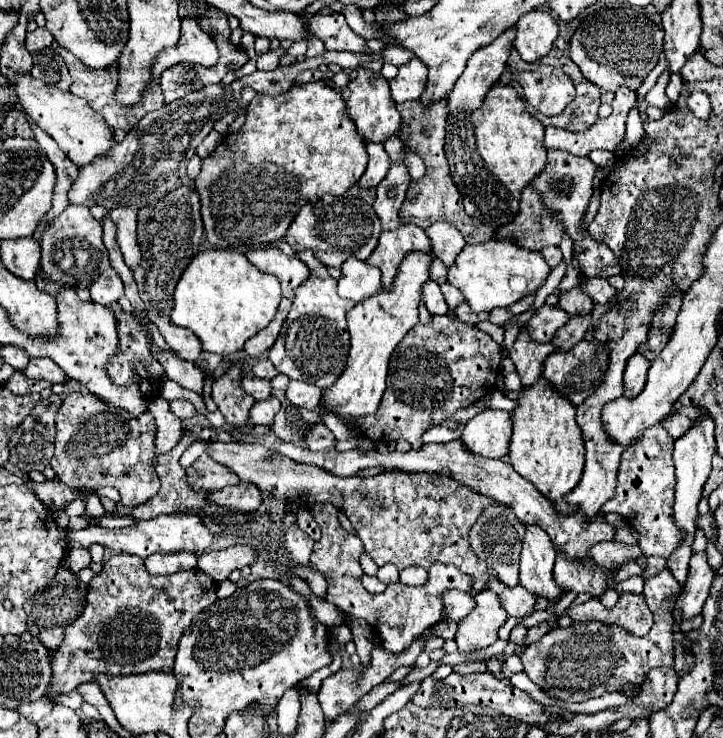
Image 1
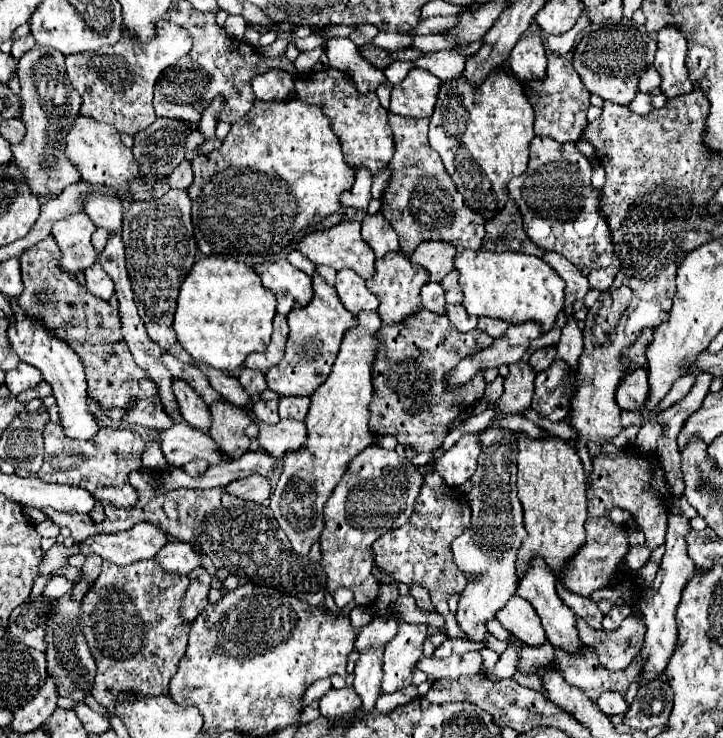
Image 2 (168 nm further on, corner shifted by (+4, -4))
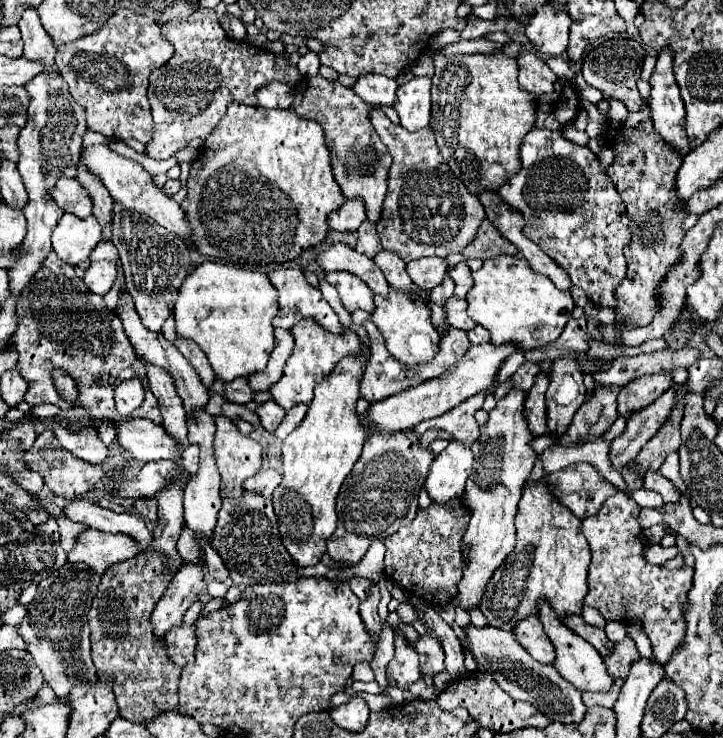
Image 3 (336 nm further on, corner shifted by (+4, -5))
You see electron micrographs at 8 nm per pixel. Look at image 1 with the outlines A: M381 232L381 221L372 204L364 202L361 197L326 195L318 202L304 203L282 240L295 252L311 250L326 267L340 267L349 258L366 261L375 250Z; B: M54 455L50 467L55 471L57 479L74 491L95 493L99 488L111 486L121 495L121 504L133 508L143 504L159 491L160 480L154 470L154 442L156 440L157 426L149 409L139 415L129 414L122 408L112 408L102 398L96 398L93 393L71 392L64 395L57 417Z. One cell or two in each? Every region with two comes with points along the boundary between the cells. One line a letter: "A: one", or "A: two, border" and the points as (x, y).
A: one
B: one

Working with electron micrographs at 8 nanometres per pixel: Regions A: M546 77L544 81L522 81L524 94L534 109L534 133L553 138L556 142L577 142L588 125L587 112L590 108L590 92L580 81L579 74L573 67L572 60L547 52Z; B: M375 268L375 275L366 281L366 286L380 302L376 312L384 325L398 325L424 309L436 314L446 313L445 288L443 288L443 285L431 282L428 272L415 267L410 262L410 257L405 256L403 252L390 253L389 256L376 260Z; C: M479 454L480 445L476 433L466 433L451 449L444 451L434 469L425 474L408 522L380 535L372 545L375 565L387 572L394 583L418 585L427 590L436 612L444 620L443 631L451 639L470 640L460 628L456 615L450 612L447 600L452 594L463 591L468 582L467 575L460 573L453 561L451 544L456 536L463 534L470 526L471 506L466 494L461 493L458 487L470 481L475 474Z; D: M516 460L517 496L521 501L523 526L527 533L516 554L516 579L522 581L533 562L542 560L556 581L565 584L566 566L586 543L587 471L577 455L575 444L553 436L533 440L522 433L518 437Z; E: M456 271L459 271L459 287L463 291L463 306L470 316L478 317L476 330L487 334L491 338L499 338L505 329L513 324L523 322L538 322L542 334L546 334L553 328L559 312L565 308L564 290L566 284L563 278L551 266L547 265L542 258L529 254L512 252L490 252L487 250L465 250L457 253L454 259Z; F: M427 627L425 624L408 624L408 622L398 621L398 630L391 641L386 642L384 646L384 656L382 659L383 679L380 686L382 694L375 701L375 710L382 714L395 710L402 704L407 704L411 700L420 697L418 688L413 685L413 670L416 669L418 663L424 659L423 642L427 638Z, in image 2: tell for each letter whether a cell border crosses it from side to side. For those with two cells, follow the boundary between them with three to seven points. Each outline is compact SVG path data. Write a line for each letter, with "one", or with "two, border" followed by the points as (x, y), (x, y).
A: one
B: two, border (429, 281), (420, 289), (419, 293), (424, 308)
C: two, border (433, 470), (445, 484), (457, 488)
D: one
E: two, border (478, 317), (494, 317), (507, 321), (510, 324)
F: two, border (412, 685), (396, 691), (382, 693)

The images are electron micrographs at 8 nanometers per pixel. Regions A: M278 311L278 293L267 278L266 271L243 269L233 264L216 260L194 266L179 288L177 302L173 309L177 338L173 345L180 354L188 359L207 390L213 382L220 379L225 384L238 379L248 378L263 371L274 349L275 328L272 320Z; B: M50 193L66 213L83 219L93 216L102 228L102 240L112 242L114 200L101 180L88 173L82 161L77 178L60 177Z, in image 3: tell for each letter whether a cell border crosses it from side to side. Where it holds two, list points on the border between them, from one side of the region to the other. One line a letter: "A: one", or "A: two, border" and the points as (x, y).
A: two, border (177, 336), (190, 339), (197, 345), (206, 357), (216, 377)
B: two, border (75, 178), (88, 192), (93, 205), (92, 215)

